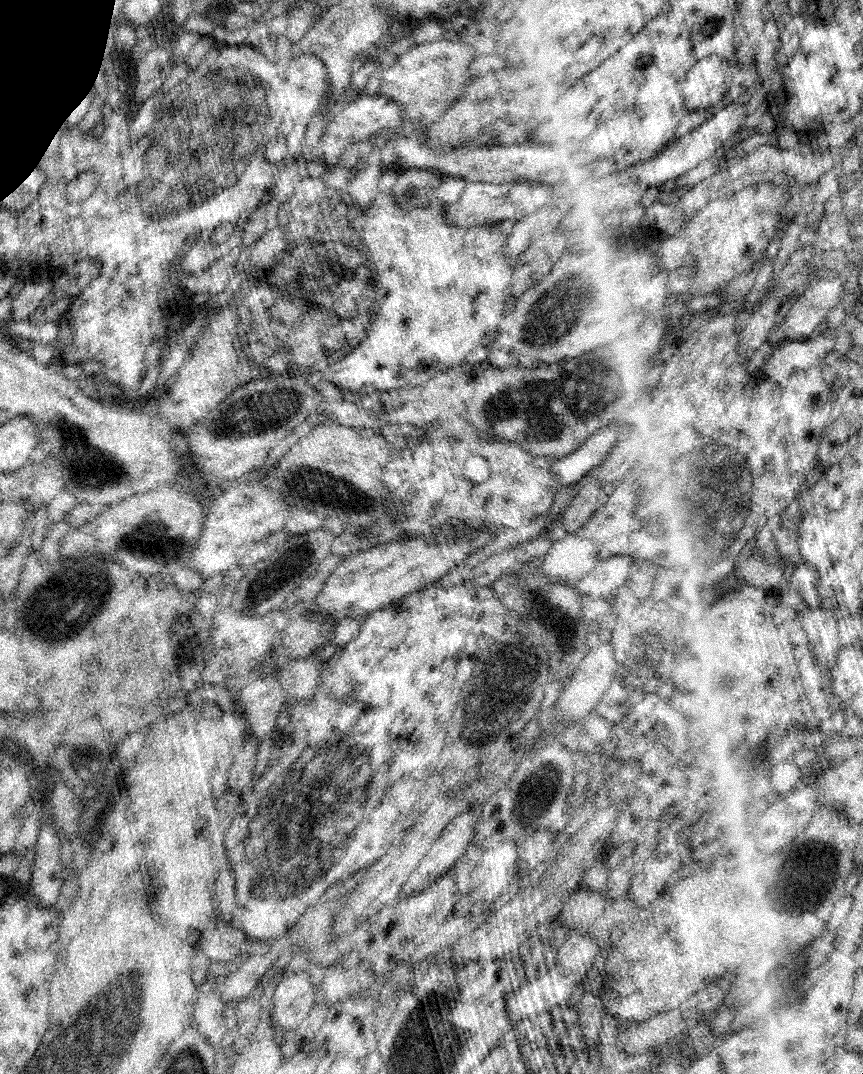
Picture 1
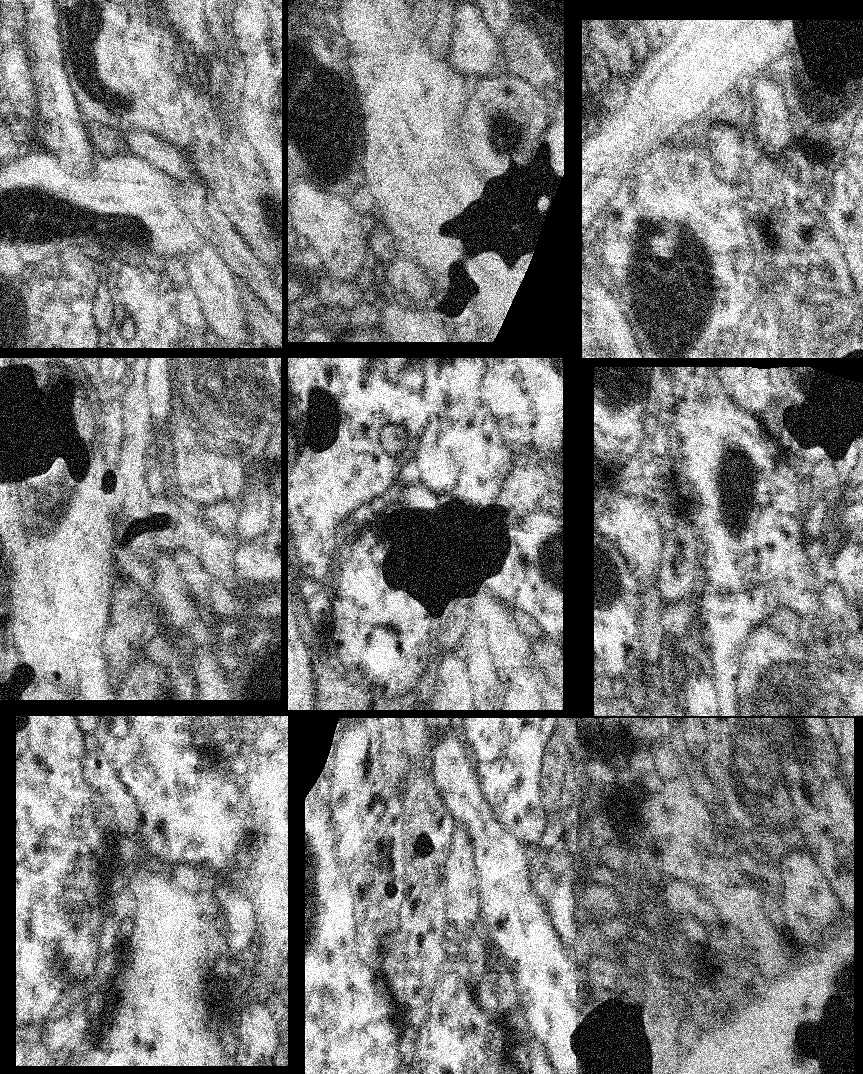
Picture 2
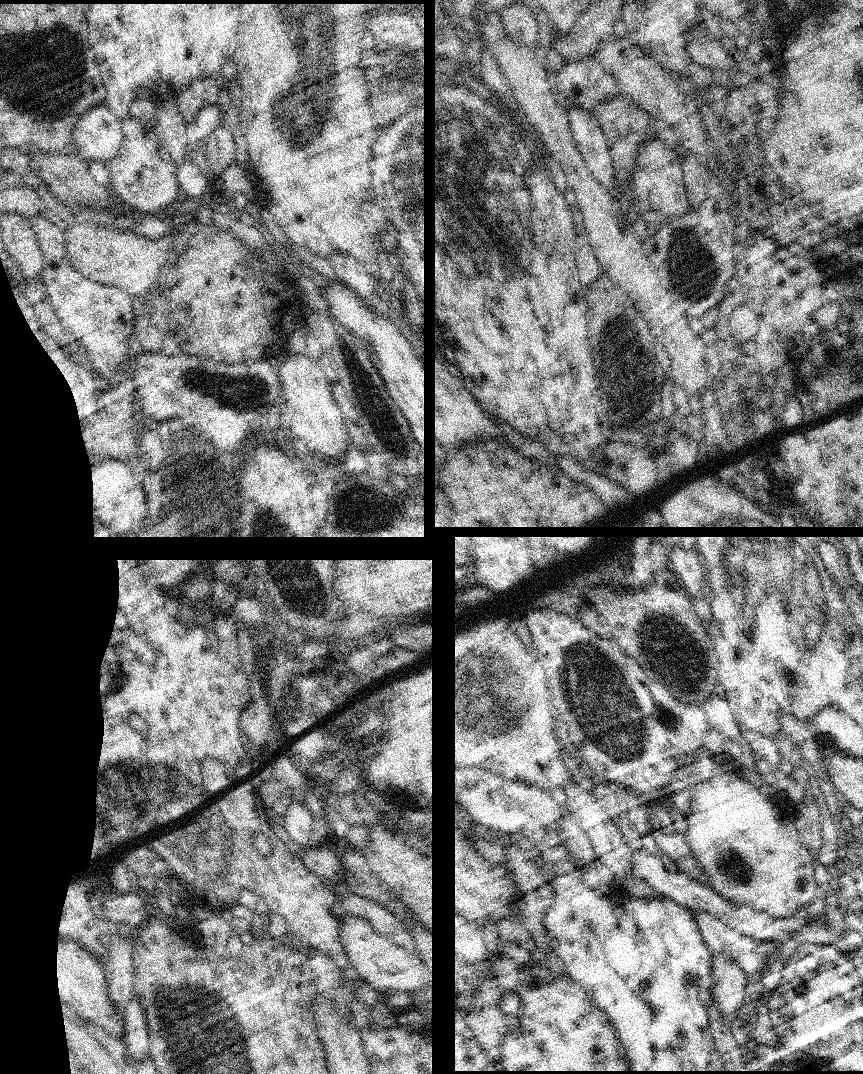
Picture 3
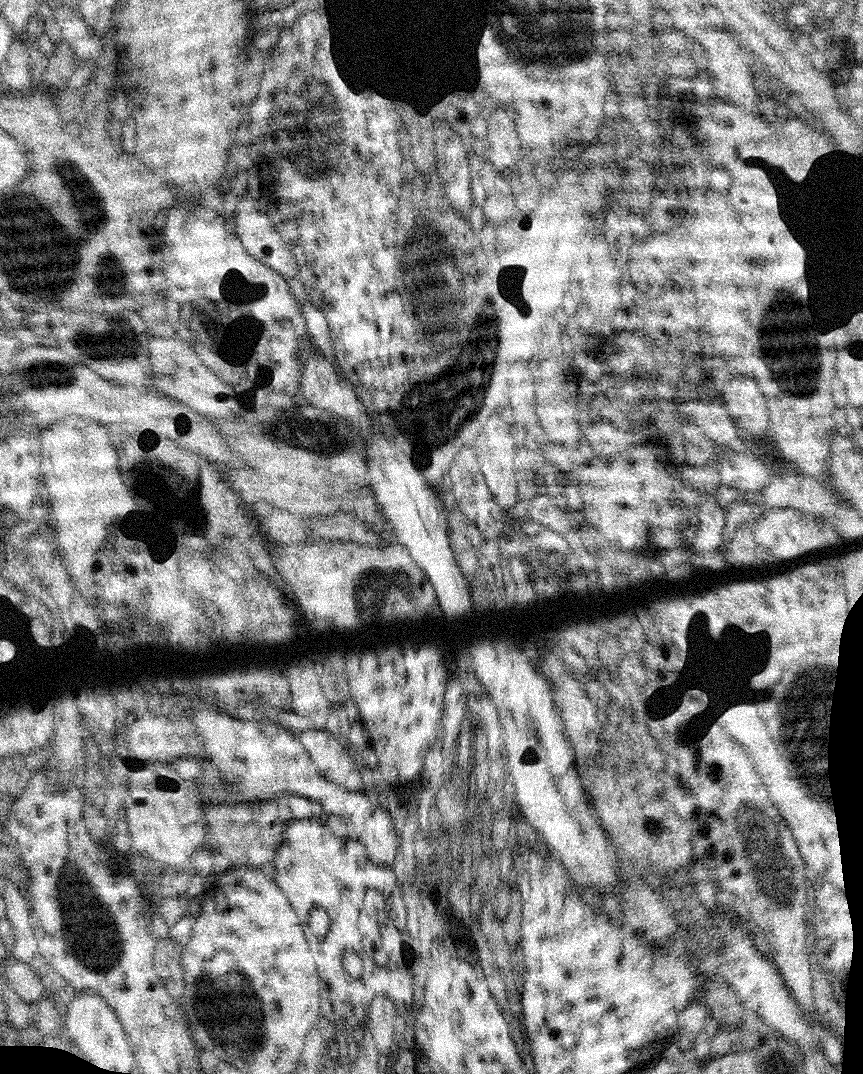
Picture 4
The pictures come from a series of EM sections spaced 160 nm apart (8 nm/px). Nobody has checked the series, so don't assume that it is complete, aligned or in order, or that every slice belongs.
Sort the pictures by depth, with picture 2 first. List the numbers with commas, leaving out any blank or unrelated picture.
2, 4, 1, 3

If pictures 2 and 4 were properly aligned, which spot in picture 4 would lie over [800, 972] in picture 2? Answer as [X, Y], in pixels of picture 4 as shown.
[506, 408]

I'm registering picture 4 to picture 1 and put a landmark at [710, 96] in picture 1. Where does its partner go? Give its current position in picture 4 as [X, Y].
[383, 914]

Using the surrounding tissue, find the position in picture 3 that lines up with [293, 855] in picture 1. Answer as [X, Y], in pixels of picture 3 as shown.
[469, 159]

